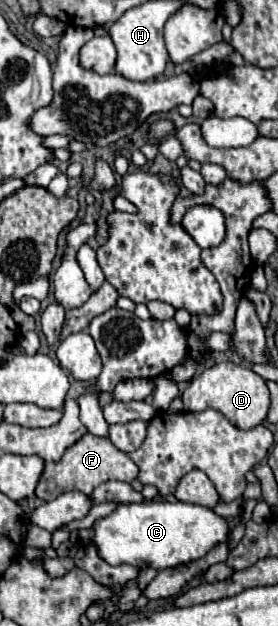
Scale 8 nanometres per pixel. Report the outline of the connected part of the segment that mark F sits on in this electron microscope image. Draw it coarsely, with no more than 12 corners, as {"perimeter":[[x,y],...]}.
{"perimeter":[[84,434],[36,486],[44,502],[108,480],[132,482],[136,464],[108,438]]}

